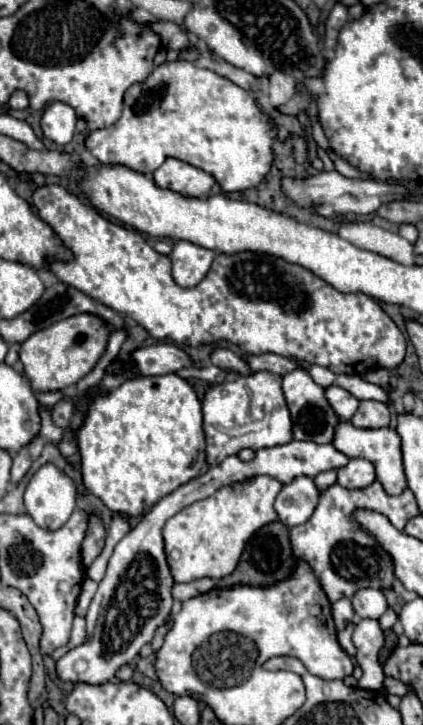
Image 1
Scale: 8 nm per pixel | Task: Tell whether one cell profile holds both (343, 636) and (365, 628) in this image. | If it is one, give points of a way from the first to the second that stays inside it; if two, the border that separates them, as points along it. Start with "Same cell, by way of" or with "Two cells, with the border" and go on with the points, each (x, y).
Two cells, with the border (353, 657), (354, 646), (352, 641), (352, 635), (354, 629), (356, 628), (356, 622)

